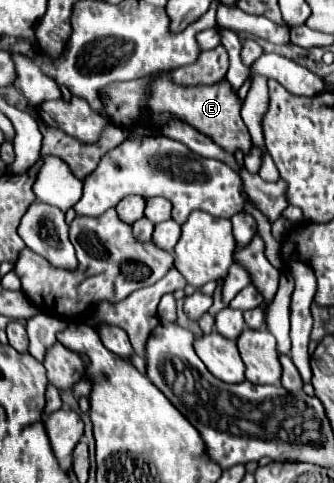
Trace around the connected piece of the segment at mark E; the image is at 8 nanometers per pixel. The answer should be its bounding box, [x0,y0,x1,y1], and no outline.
[149,73,251,153]

